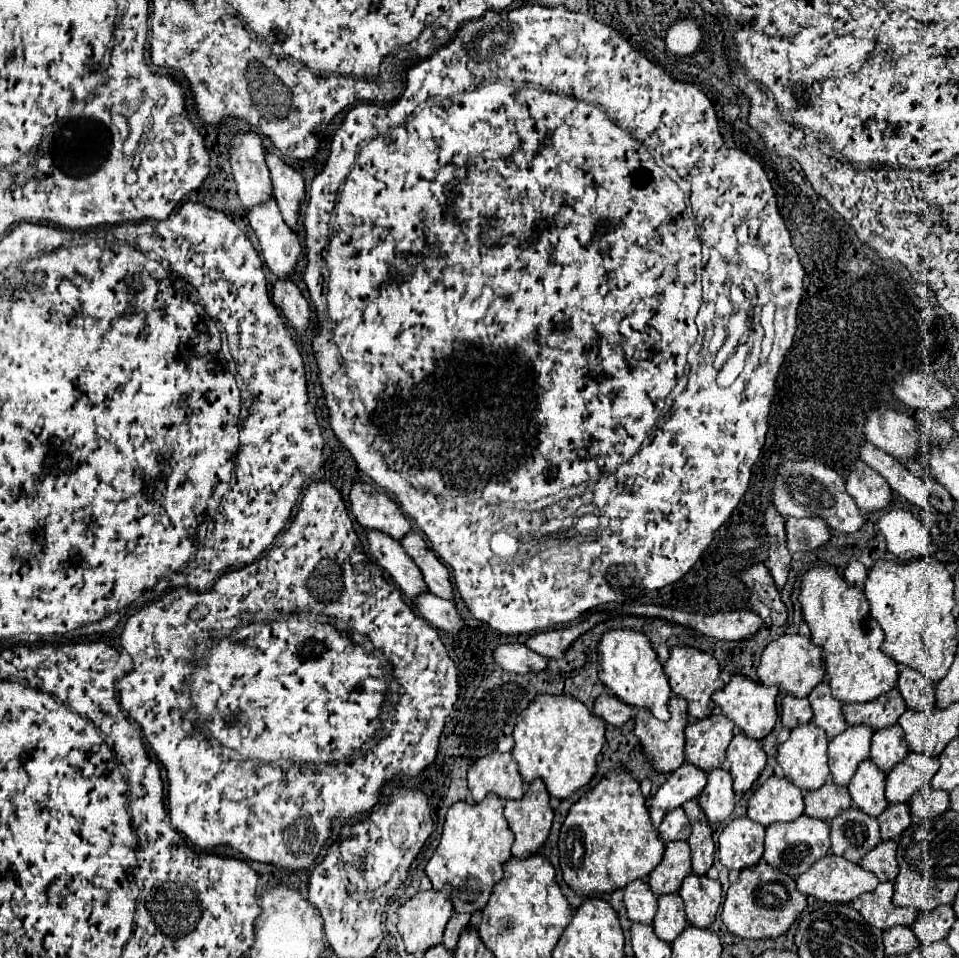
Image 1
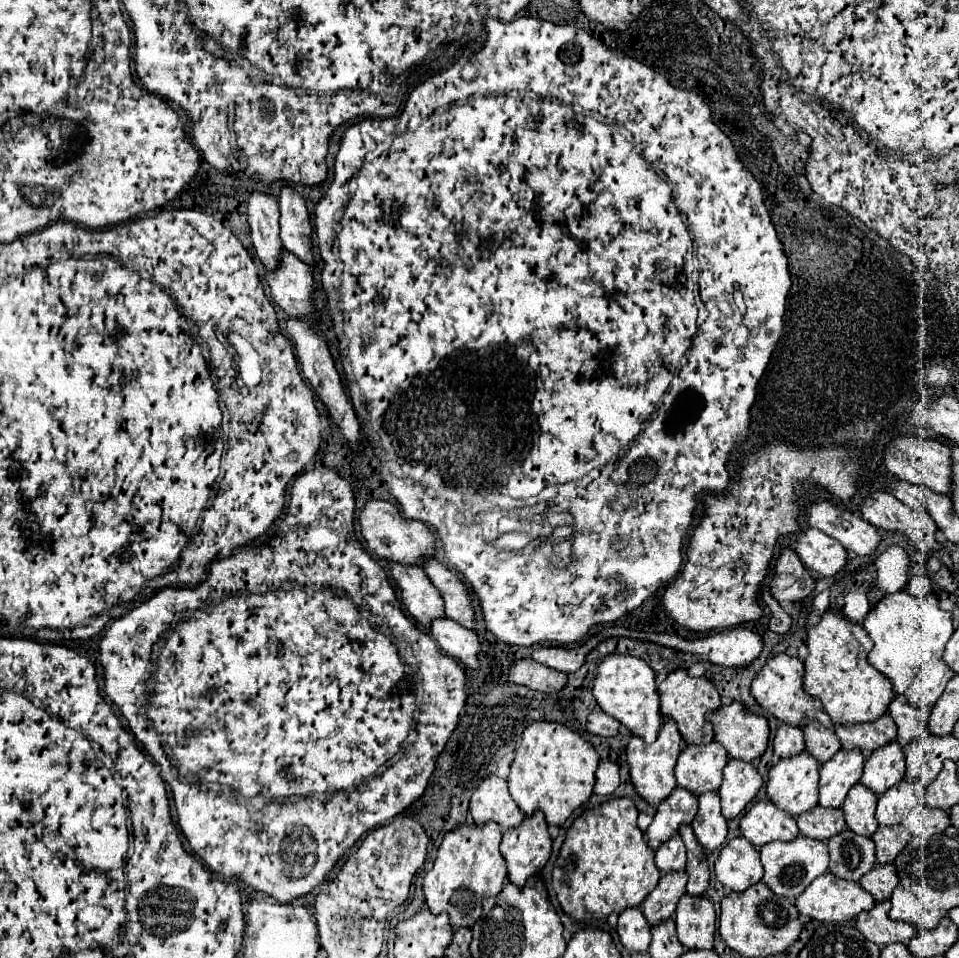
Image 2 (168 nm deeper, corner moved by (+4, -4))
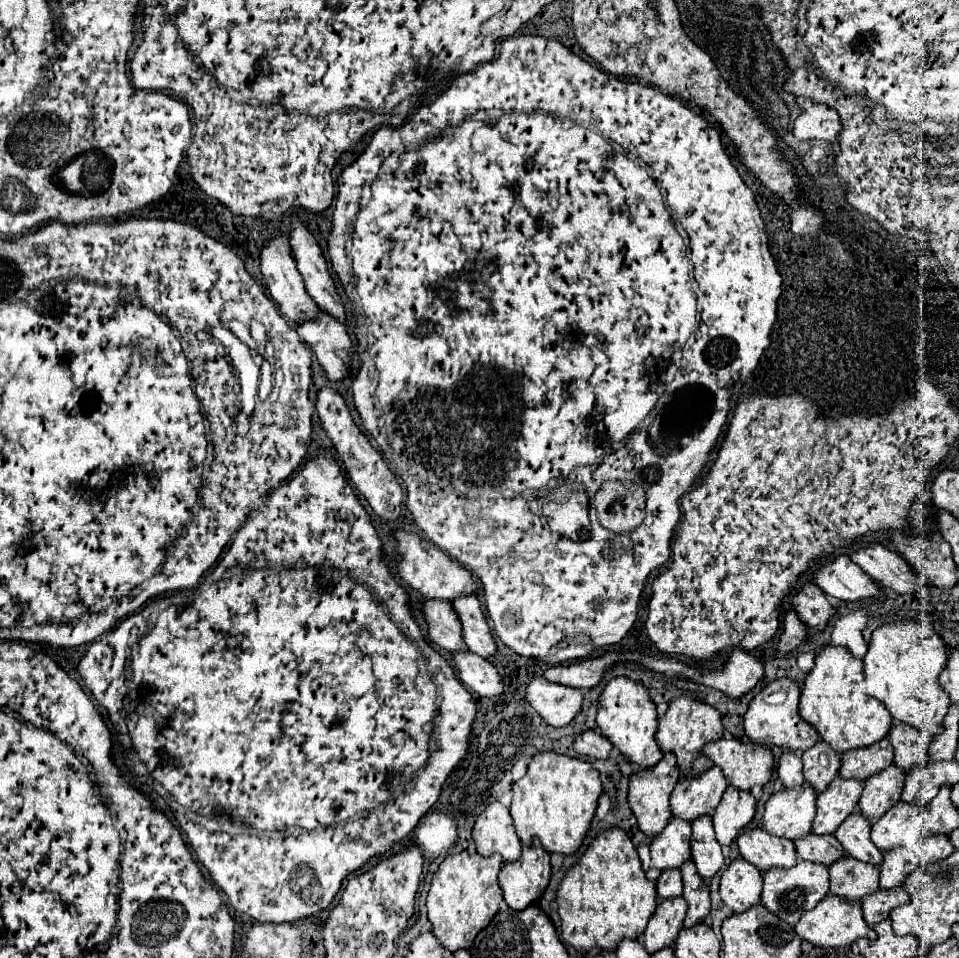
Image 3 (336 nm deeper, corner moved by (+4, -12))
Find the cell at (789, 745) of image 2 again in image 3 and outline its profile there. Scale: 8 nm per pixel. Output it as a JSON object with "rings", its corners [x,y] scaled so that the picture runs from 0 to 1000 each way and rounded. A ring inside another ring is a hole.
{"rings":[[[820,782],[811,794],[811,813],[815,815],[818,822],[830,822],[838,817],[838,809],[836,809],[836,794],[834,788]]]}

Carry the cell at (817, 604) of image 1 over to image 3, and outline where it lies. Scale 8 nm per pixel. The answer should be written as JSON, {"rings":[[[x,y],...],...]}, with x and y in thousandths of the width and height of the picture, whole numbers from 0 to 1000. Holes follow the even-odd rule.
{"rings":[[[876,673],[857,675],[847,700],[840,705],[834,725],[834,748],[849,757],[855,769],[874,786],[918,773],[930,757],[930,746],[926,746],[924,736],[903,723],[899,688],[884,680],[886,677]]]}

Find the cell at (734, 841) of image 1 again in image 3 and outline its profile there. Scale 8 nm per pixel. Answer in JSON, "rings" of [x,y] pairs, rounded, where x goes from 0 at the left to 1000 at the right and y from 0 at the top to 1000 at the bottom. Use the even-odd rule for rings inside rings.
{"rings":[[[774,895],[765,897],[751,915],[751,936],[765,951],[774,953],[792,943],[795,911]]]}

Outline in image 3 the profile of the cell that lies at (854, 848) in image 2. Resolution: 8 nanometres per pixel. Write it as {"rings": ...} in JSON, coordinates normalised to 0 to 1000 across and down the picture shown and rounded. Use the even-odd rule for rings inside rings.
{"rings":[[[886,892],[870,899],[865,905],[865,932],[895,941],[916,928],[916,905],[895,899]]]}

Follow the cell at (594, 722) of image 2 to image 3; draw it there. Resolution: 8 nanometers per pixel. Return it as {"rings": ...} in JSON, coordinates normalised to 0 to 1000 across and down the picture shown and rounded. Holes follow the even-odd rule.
{"rings":[[[613,761],[601,769],[599,782],[601,782],[601,786],[605,786],[609,790],[634,792],[638,776],[634,776],[634,769],[630,769],[624,761]]]}

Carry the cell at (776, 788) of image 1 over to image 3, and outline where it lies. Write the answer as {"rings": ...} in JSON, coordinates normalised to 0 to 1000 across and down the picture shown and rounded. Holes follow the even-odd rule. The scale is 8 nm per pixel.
{"rings":[[[795,863],[776,865],[767,876],[772,890],[778,899],[788,903],[792,909],[805,905],[826,905],[830,903],[830,884],[818,874],[809,874]]]}

